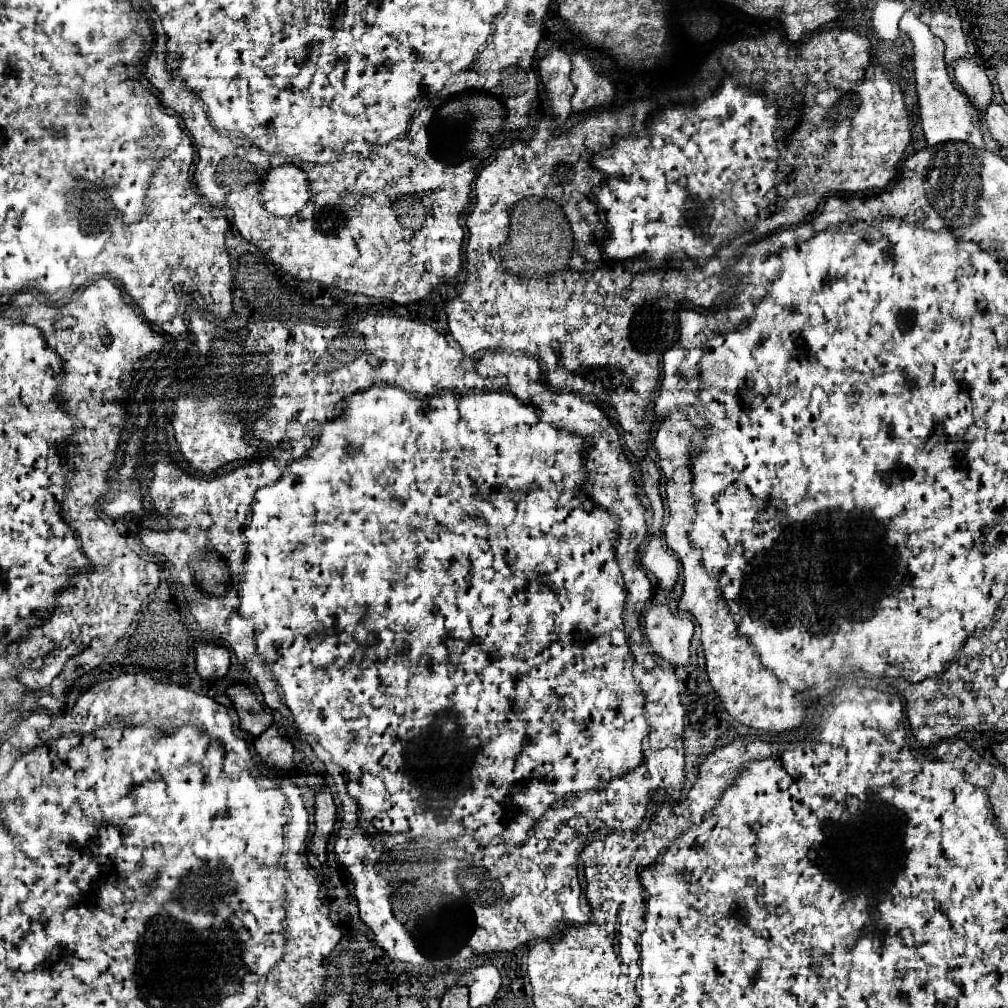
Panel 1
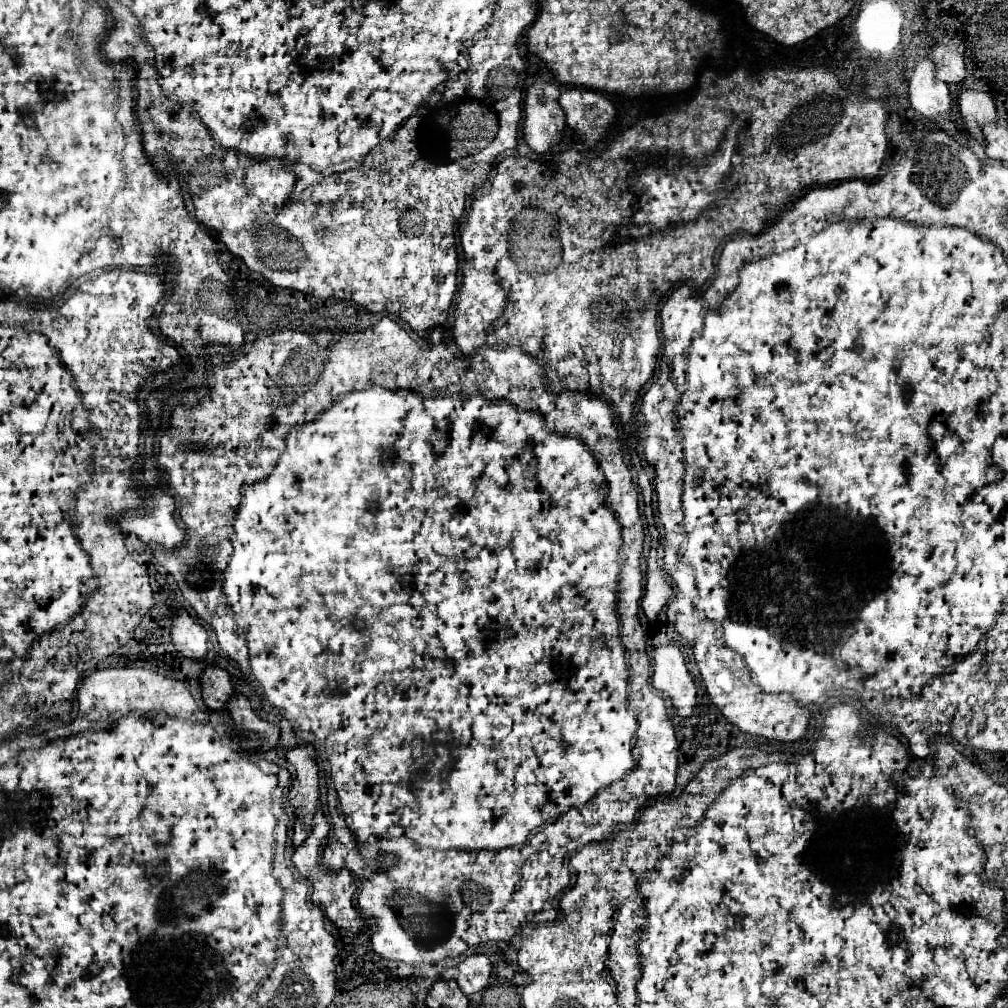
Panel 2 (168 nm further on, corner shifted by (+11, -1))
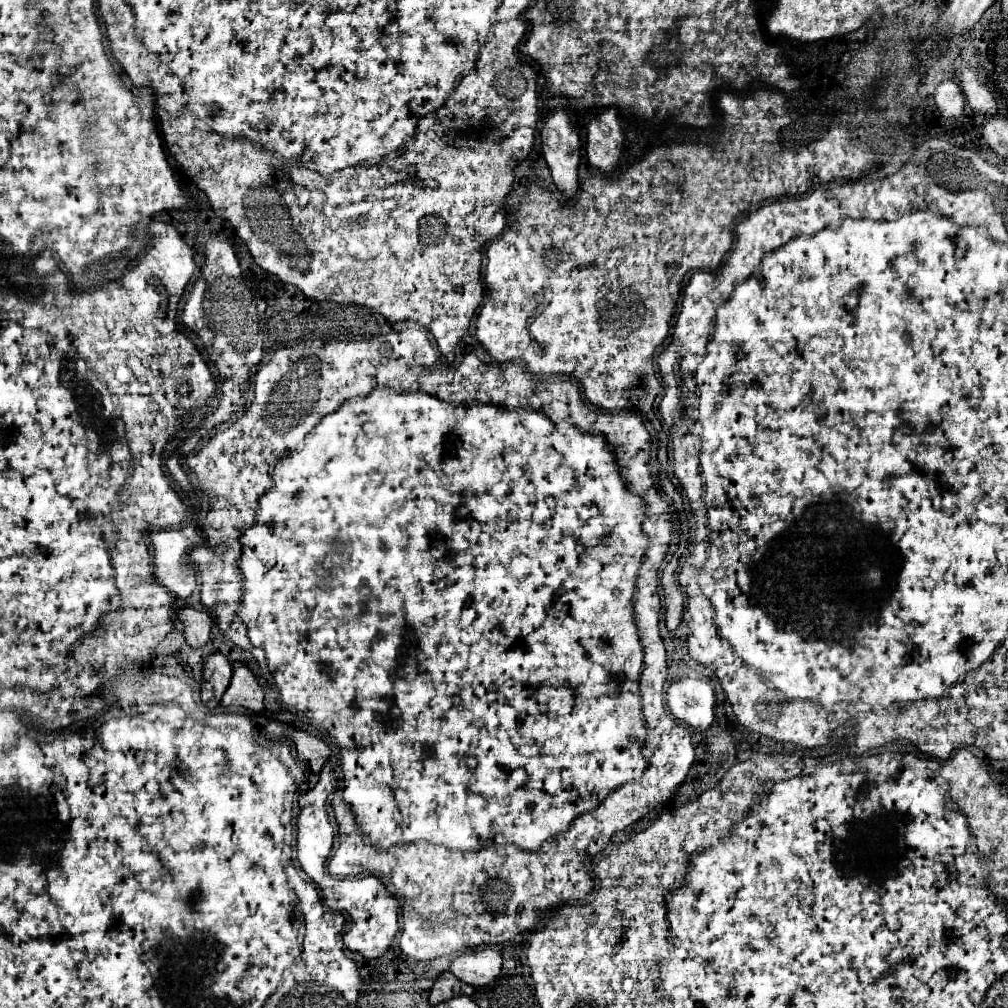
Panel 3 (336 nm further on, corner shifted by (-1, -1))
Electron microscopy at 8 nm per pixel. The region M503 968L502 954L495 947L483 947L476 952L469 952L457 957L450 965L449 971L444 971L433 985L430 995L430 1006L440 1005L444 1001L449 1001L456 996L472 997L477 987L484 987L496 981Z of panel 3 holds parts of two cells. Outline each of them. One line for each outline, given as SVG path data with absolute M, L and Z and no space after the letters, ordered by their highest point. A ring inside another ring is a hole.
M483 947L457 957L450 970L459 981L473 987L484 987L496 981L503 968L502 954L495 947Z
M451 970L444 971L437 981L435 981L428 1000L430 1006L436 1006L456 996L472 997L476 992L475 989L473 985L466 985L466 983L459 981L459 979L451 973Z

